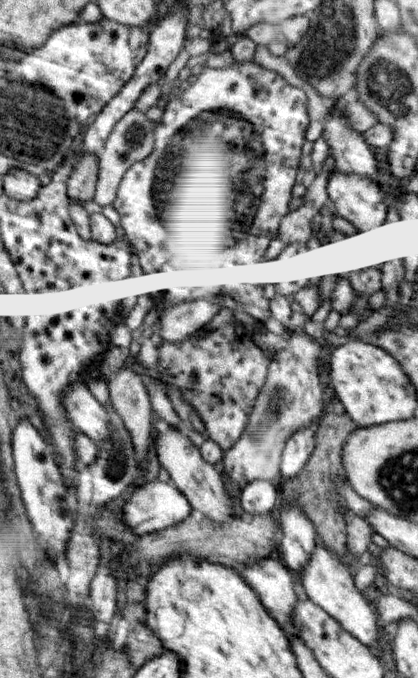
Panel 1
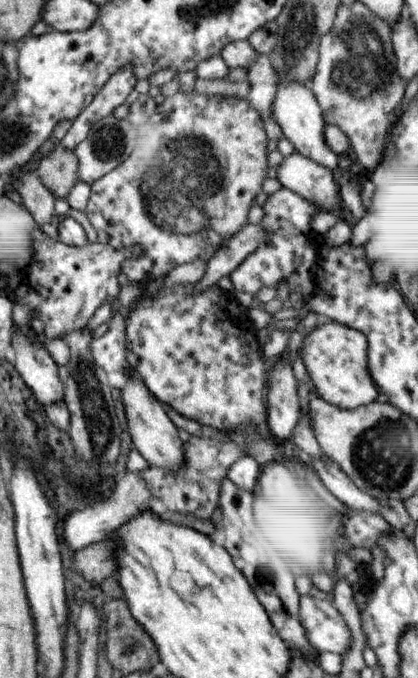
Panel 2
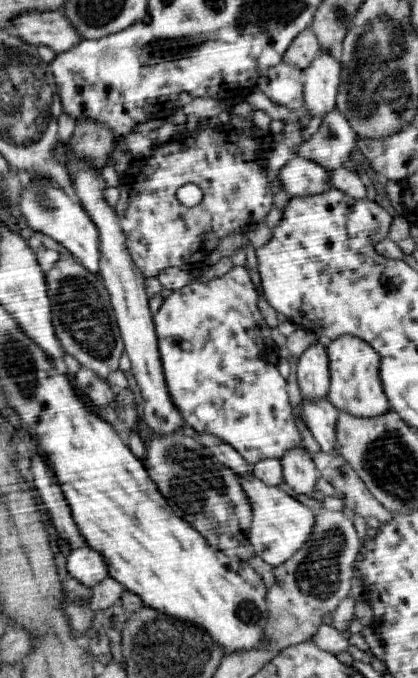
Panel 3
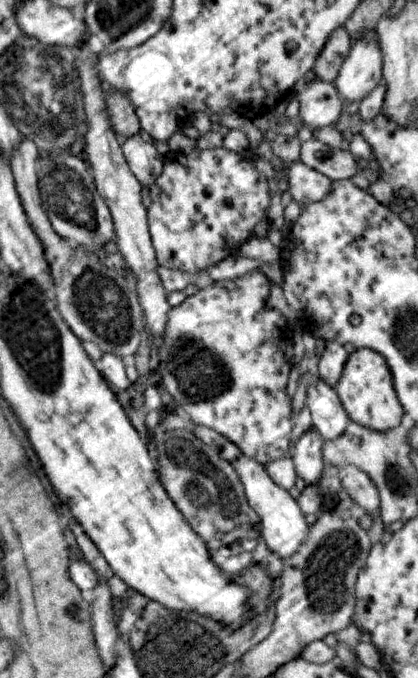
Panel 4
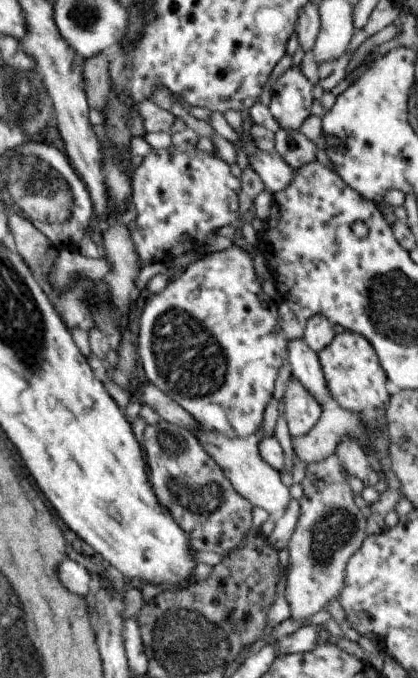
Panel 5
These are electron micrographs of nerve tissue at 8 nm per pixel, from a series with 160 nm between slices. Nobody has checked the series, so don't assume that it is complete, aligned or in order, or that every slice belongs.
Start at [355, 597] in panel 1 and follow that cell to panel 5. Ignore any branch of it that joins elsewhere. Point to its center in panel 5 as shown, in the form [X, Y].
[261, 485]

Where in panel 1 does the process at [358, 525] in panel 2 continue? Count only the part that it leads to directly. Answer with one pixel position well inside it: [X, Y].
[398, 569]

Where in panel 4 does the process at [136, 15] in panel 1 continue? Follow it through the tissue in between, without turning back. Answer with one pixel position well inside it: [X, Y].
[47, 24]

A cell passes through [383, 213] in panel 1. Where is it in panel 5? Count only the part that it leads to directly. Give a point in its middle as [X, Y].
[276, 173]

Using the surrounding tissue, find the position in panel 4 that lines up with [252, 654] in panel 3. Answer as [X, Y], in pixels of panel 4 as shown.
[253, 663]

